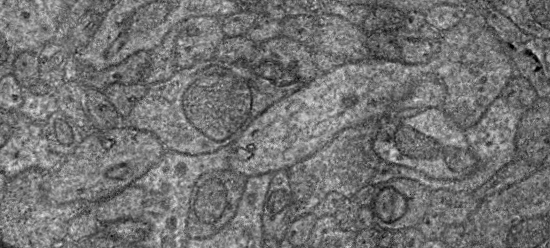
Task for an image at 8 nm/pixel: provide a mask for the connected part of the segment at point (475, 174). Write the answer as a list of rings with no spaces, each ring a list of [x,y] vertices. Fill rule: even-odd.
[[[499,96],[488,106],[484,114],[475,125],[467,129],[463,129],[470,151],[477,160],[476,169],[463,179],[433,179],[422,172],[397,164],[393,164],[396,167],[389,170],[390,163],[381,161],[369,183],[376,186],[379,183],[392,180],[391,175],[389,175],[389,171],[392,171],[398,173],[398,178],[415,180],[429,188],[431,191],[438,189],[450,189],[450,191],[454,193],[474,192],[477,188],[486,183],[494,174],[496,174],[497,171],[518,156],[515,136],[518,124],[526,108],[528,107],[513,105],[503,97]]]

